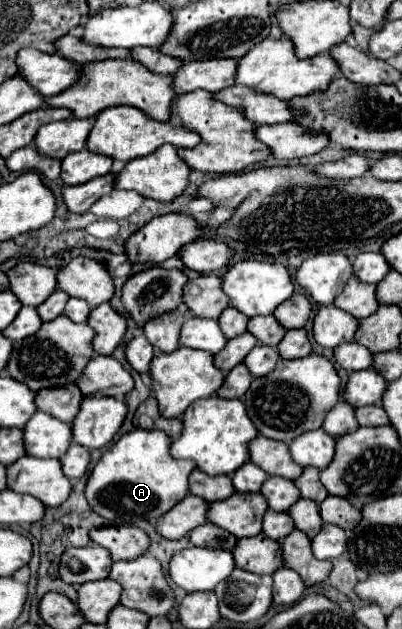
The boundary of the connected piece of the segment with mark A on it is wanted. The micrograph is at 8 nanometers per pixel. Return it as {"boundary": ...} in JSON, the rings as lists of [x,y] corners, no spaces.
{"boundary":[[[135,428],[121,436],[95,464],[85,496],[91,508],[111,522],[123,522],[137,528],[143,528],[151,538],[149,554],[163,562],[165,570],[169,558],[179,550],[189,546],[189,540],[167,540],[157,534],[155,524],[161,514],[169,512],[177,502],[189,494],[189,474],[195,468],[193,460],[175,460],[169,454],[171,440],[163,430],[143,430]]]}

